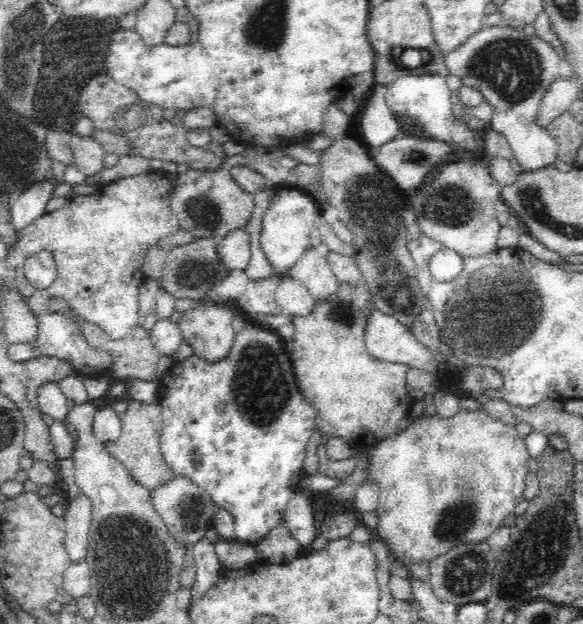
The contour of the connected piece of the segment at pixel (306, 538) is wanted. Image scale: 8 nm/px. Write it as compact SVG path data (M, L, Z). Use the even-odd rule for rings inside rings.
M294 492L286 510L284 510L284 526L286 530L308 548L316 538L316 522L310 496L306 492Z

